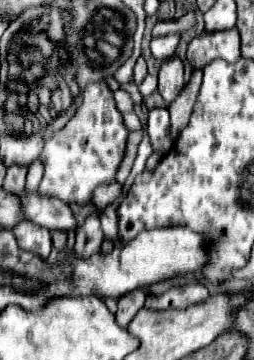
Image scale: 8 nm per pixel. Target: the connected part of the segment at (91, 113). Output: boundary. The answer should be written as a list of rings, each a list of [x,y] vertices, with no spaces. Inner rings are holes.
[[[104,80],[92,82],[84,90],[84,100],[74,118],[56,132],[44,146],[44,178],[40,182],[42,194],[54,194],[62,202],[90,204],[92,192],[108,182],[114,182],[118,164],[124,156],[128,130],[122,122],[122,114],[116,108],[112,90]]]

